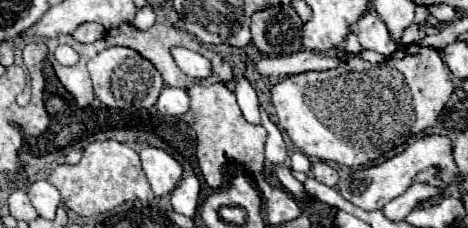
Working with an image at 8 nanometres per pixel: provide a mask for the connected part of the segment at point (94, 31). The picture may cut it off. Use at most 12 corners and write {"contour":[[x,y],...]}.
{"contour":[[82,24],[72,34],[78,42],[94,42],[106,34],[102,24]]}

